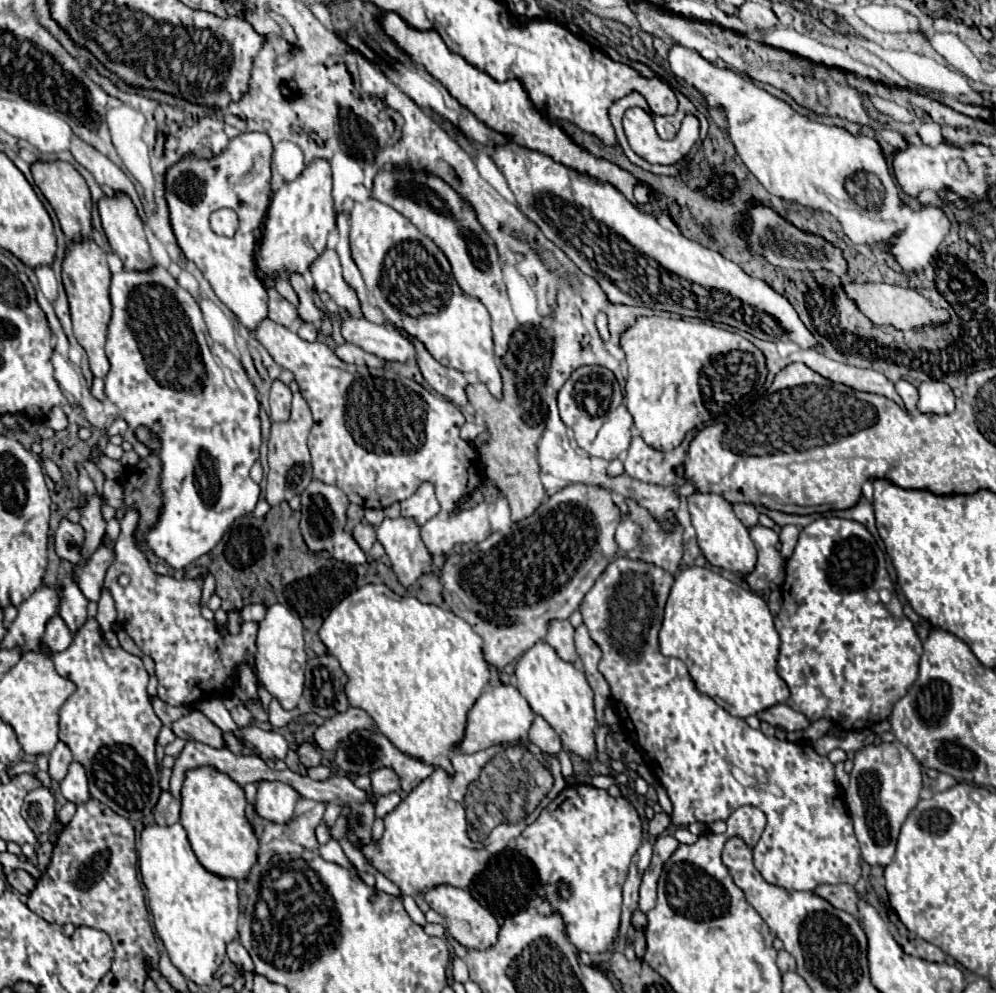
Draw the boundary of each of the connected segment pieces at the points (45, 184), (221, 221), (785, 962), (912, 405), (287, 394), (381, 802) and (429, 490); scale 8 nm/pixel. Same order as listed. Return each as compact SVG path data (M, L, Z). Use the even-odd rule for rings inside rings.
M36 161L30 165L30 171L34 177L34 183L38 185L42 195L52 205L66 239L78 241L78 239L92 237L92 221L90 221L92 197L90 197L88 185L82 179L82 175L66 161Z
M218 209L210 215L210 223L218 235L230 237L238 229L238 215L234 215L234 211L230 211L230 209Z
M782 949L782 951L778 951L778 967L780 967L782 973L796 971L796 961L794 961L794 957L788 951Z
M898 381L896 383L896 391L900 393L904 405L906 405L906 411L910 415L916 415L918 409L916 409L916 403L918 403L918 389L914 385L910 385L908 381Z
M276 379L270 389L270 419L272 421L286 421L290 417L290 403L292 403L292 391L286 383Z
M390 793L388 797L378 797L376 799L376 817L384 817L388 815L396 805L400 803L400 795L398 793Z
M422 483L422 487L418 487L418 491L412 497L402 501L402 515L414 517L418 521L418 525L424 525L438 511L440 511L440 505L434 495L432 483Z

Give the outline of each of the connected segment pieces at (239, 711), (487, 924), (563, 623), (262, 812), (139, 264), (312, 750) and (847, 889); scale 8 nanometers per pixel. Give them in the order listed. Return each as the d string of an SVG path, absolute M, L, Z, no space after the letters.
M242 705L234 707L230 713L232 713L232 719L236 721L236 725L250 725L250 723L254 721L252 713L250 713L246 707L242 707Z
M436 885L434 889L424 893L424 899L430 903L430 907L444 917L444 927L446 931L464 947L468 949L488 949L496 943L500 925L496 923L494 915L484 909L468 891L452 887L452 885Z
M552 619L544 641L550 643L564 661L576 663L578 655L574 649L574 627L568 619Z
M258 781L256 813L274 823L288 823L294 817L294 805L300 795L280 781Z
M114 191L112 195L104 195L98 201L98 213L102 219L102 227L106 233L106 239L112 247L112 251L122 259L126 269L134 269L134 271L146 271L154 265L152 257L150 257L150 247L146 241L146 231L144 231L144 223L138 217L138 211L132 203L132 199L122 193L122 191Z
M302 743L302 745L298 745L296 753L298 753L298 757L300 757L300 761L302 761L304 767L310 769L310 767L320 765L322 753L320 753L320 749L314 743Z
M822 885L816 889L816 895L830 901L834 907L844 909L846 913L858 917L858 893L854 885Z

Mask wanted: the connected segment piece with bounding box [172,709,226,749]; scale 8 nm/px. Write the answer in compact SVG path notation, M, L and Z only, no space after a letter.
M194 709L188 715L184 715L182 719L178 719L172 725L172 731L176 733L176 737L182 739L194 739L194 741L202 741L210 747L226 747L224 743L224 733L220 731L220 727L216 727L202 711Z

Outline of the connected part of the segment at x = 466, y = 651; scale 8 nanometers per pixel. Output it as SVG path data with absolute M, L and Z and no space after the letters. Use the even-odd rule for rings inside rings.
M368 583L346 595L346 599L342 599L324 619L318 635L348 675L344 689L348 703L352 707L362 707L374 719L378 731L400 751L452 773L448 755L464 737L468 709L490 681L480 635L476 635L472 627L452 611L420 603L416 597L400 597L390 587L376 583Z

